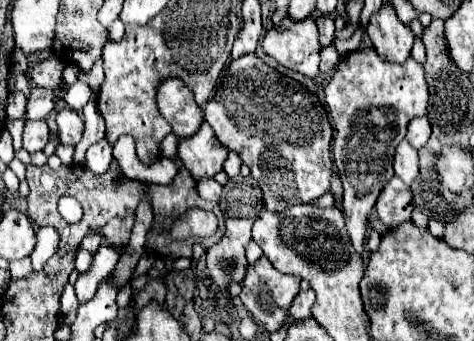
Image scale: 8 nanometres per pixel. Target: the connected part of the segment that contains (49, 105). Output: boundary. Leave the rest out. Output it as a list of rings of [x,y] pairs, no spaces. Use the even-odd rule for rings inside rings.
[[[37,88],[29,96],[25,118],[29,118],[29,120],[43,120],[57,108],[57,102],[59,102],[59,98],[57,98],[57,94],[53,90]]]

